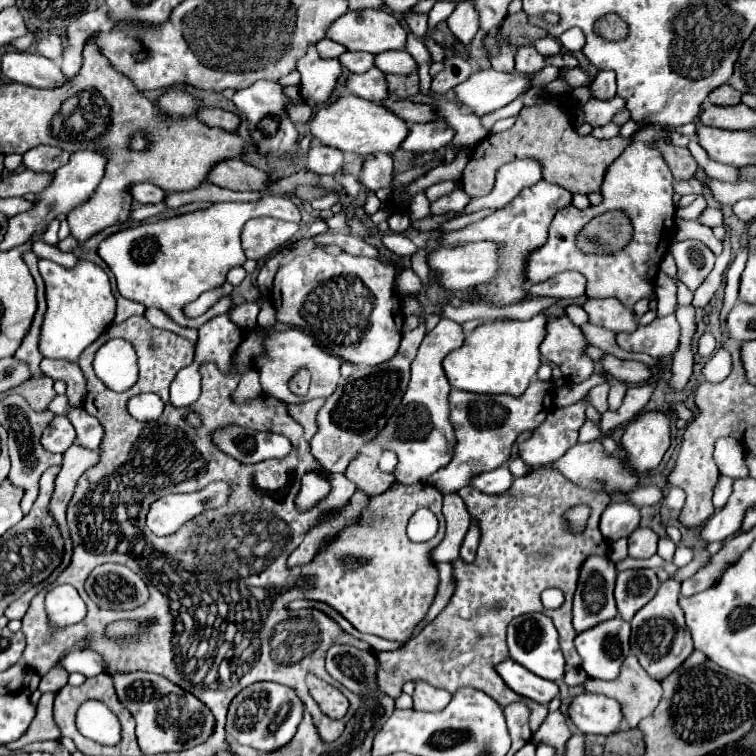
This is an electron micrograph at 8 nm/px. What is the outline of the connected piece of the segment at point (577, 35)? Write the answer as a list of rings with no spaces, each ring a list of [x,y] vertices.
[[[574,27],[574,29],[568,29],[568,31],[564,31],[560,35],[560,43],[562,43],[564,49],[568,49],[570,53],[574,53],[574,51],[582,51],[582,47],[586,43],[586,37],[584,37],[582,29]]]

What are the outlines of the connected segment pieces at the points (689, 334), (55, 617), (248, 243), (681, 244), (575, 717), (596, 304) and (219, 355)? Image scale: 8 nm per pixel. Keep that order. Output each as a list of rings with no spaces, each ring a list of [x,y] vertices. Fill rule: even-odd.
[[[678,307],[676,309],[678,323],[682,327],[682,337],[680,337],[680,347],[672,357],[672,379],[670,387],[674,391],[682,391],[692,373],[694,373],[694,351],[692,351],[692,339],[696,335],[696,317],[694,317],[694,307]],[[688,311],[690,311],[690,321],[688,321]]]
[[[58,585],[46,595],[46,613],[50,629],[64,629],[76,625],[86,615],[86,603],[72,585]]]
[[[256,217],[244,225],[242,249],[248,259],[264,259],[298,231],[298,223],[286,223],[272,217]]]
[[[674,241],[670,253],[678,265],[678,281],[696,291],[714,267],[714,253],[700,241]]]
[[[586,691],[578,695],[572,701],[568,715],[584,735],[612,735],[624,729],[620,703],[600,693]]]
[[[588,299],[584,311],[590,315],[590,323],[606,327],[614,333],[632,333],[638,327],[638,317],[632,307],[624,307],[618,299]]]
[[[218,315],[214,319],[210,319],[208,323],[204,323],[200,329],[198,329],[198,341],[194,345],[194,363],[206,363],[206,361],[212,361],[212,363],[230,363],[230,357],[232,353],[236,351],[236,347],[244,341],[244,331],[230,321],[228,315]]]

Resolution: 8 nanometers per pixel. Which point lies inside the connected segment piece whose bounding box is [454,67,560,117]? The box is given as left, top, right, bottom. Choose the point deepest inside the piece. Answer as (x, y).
(488, 90)

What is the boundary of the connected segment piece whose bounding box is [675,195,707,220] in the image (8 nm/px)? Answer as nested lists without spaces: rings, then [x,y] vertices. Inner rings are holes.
[[[698,195],[698,197],[687,207],[676,208],[675,216],[676,218],[695,220],[697,219],[706,209],[707,202],[703,195]]]

